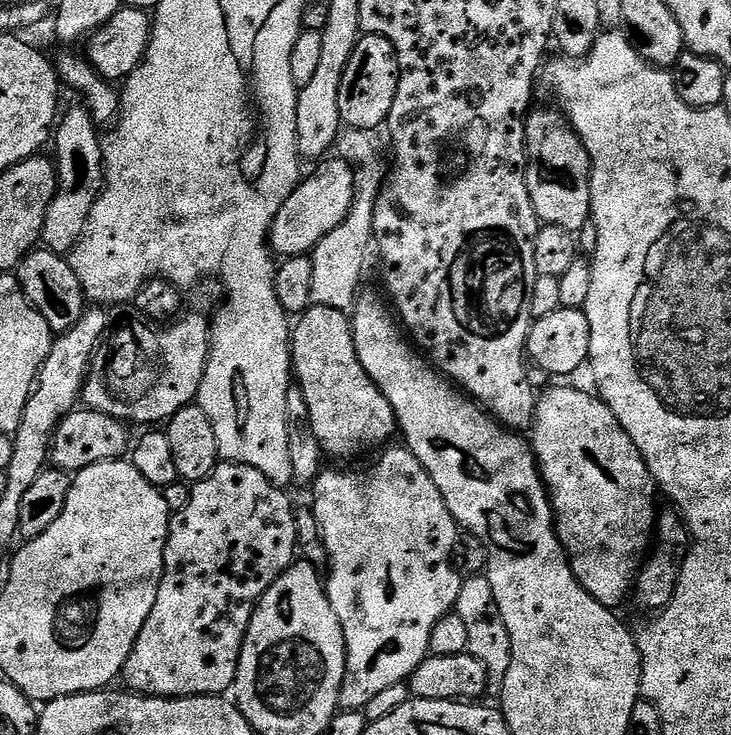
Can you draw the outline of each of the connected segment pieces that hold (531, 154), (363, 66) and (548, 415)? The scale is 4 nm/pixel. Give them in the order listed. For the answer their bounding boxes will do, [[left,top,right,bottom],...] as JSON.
[[524,108,592,234],[338,34,400,133],[530,387,658,610]]

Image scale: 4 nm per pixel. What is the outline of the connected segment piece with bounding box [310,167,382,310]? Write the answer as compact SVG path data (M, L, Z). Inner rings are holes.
M357 167L354 175L356 193L350 214L344 219L342 226L330 230L330 234L326 234L326 238L322 238L322 242L318 242L318 246L310 253L316 271L315 306L344 310L349 307L350 302L357 299L361 291L360 275L364 272L364 255L367 254L368 248L370 252L374 244L372 219L376 199L380 196L382 179L380 180L380 172L376 168Z

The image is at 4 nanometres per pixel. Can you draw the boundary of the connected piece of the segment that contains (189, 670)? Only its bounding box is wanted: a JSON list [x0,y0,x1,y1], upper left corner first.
[122,462,298,696]

